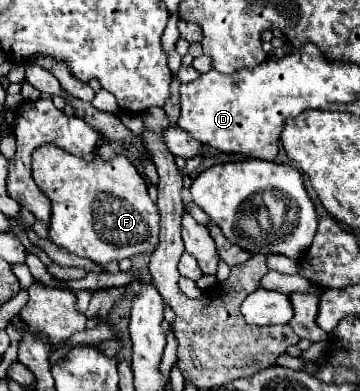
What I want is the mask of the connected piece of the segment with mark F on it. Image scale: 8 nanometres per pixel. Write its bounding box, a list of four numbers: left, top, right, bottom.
[32,146,160,264]

